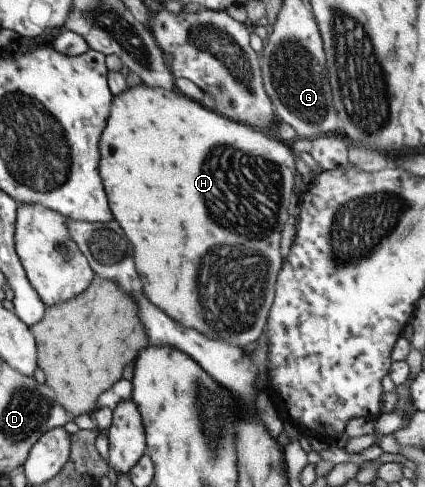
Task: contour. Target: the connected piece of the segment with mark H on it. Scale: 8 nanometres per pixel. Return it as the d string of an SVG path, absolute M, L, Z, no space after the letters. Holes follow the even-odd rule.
M141 82L111 99L97 145L97 171L103 179L109 209L133 245L135 271L143 281L145 297L177 324L237 347L256 341L264 332L275 275L282 264L279 237L289 215L287 205L296 172L297 154L289 146L204 108L175 90L147 87ZM235 227L243 227L245 233L235 231ZM227 253L233 253L233 265Z

